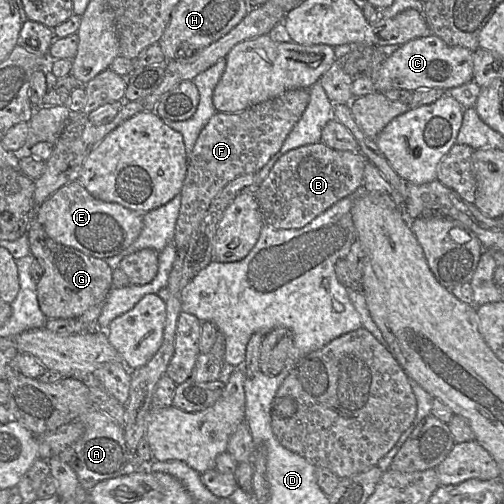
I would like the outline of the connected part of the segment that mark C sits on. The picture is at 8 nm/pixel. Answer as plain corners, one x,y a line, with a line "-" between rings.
433,34
412,39
385,58
375,77
354,77
351,85
352,95
356,98
390,89
414,91
421,88
440,88
447,91
473,80
472,53
463,47
449,46

